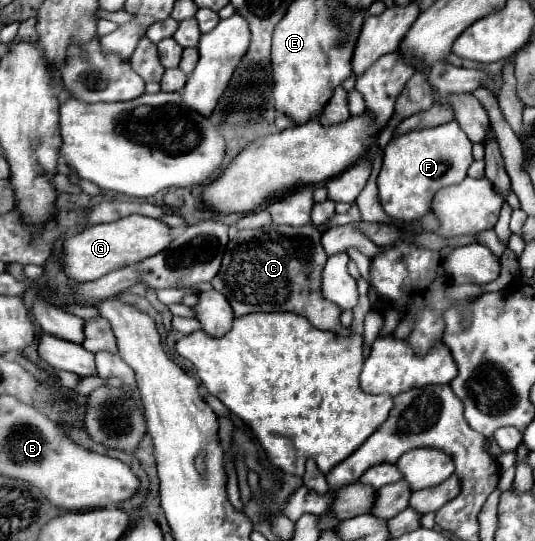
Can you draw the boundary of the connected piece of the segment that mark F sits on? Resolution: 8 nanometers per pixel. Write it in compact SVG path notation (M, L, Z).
M455 120L435 128L423 128L421 132L407 132L393 138L385 146L383 166L377 178L379 198L385 212L405 224L421 218L429 212L431 198L439 188L459 184L467 178L467 168L471 162L471 140Z

